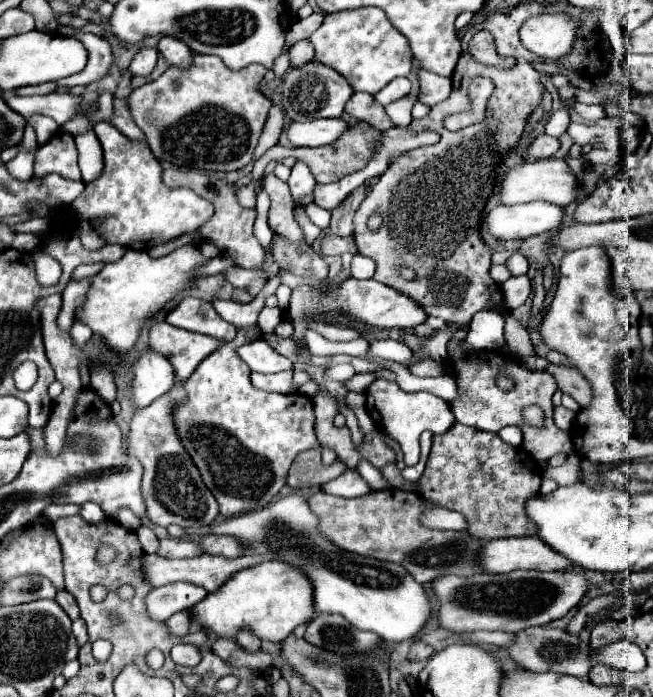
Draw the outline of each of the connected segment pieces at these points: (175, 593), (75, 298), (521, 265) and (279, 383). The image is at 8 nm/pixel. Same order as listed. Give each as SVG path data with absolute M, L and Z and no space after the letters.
M176 581L176 583L156 587L146 597L148 615L156 621L166 621L170 615L174 615L182 609L194 607L206 595L208 595L208 591L204 587L192 585L192 583L186 583L186 581Z
M80 279L80 281L70 281L68 287L62 293L64 305L62 305L62 313L58 315L58 325L62 325L66 331L70 331L72 327L72 319L76 319L76 313L82 309L84 301L86 301L86 293L92 285L92 279Z
M512 253L512 257L506 261L506 267L512 271L512 275L524 275L528 271L528 259L522 253Z
M292 369L290 371L280 371L280 373L252 373L250 381L256 389L262 391L274 391L274 393L290 393L292 389Z

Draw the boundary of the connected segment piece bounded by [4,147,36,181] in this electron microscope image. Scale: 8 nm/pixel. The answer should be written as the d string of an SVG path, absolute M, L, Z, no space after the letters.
M20 147L20 153L18 153L12 161L4 163L6 169L8 169L8 173L10 173L14 179L20 179L20 181L28 181L28 179L32 179L34 153L36 153L36 151L24 151L24 149Z

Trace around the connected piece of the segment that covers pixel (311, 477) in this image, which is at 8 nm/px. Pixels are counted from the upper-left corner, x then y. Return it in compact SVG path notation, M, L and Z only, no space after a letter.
M310 449L310 451L302 451L290 471L288 471L288 487L292 489L304 489L304 487L320 487L332 479L336 479L338 475L342 475L348 467L336 459L332 465L324 467L322 459L320 459L320 449Z

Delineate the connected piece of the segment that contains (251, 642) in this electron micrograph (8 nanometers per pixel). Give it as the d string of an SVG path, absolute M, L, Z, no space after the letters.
M240 629L236 633L238 645L242 645L246 651L258 651L260 649L260 639L250 631L250 629Z

